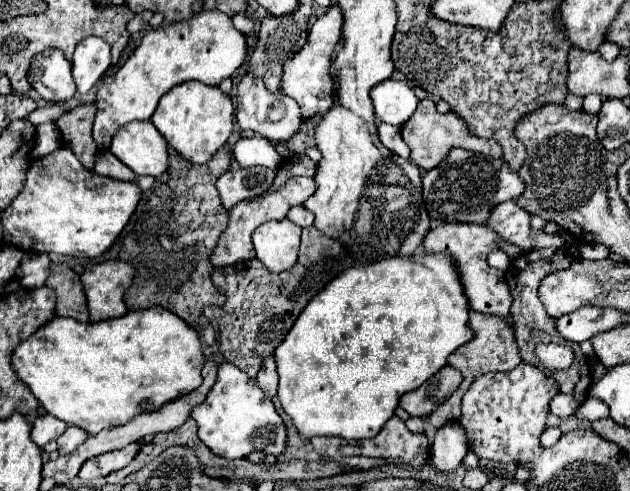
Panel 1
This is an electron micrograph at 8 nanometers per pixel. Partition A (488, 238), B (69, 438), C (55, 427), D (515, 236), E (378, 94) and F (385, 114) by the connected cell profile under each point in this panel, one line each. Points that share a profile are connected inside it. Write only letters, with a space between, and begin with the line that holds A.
A
B
C
D
E F

